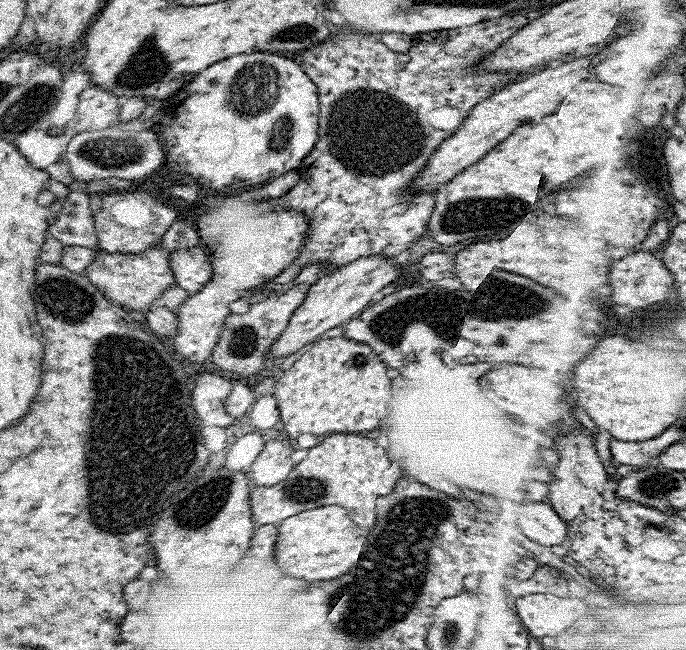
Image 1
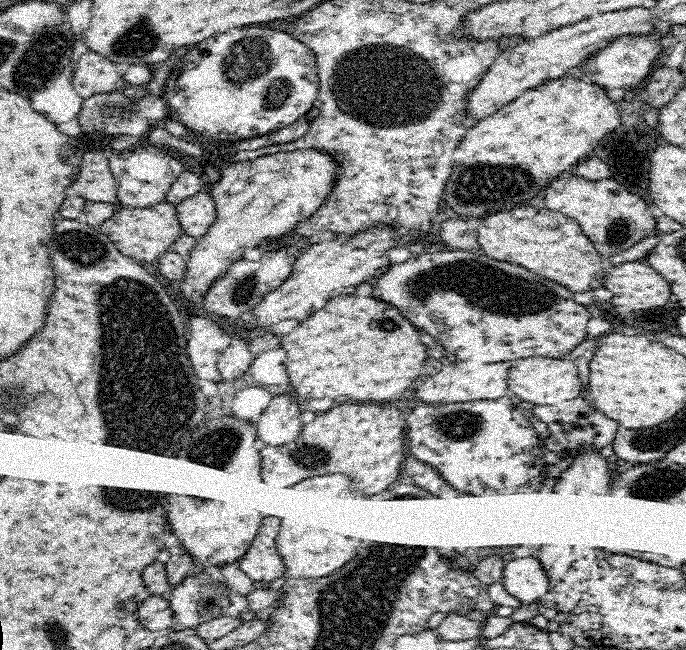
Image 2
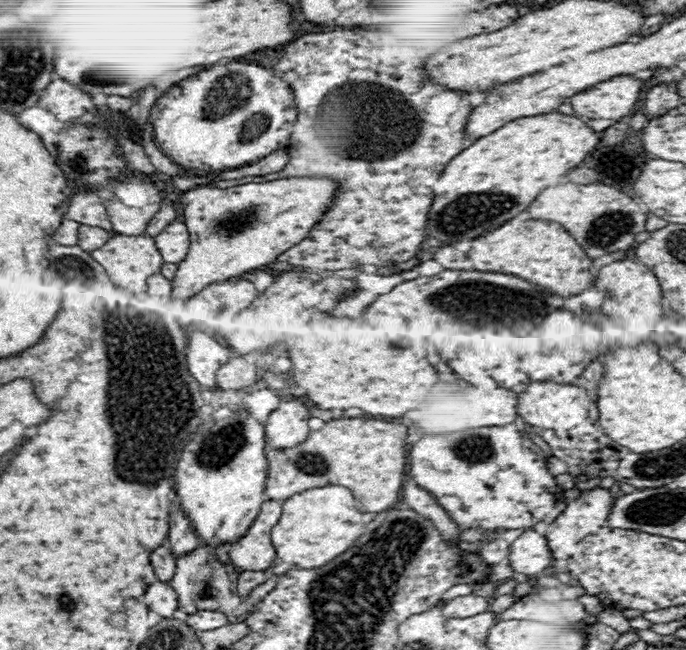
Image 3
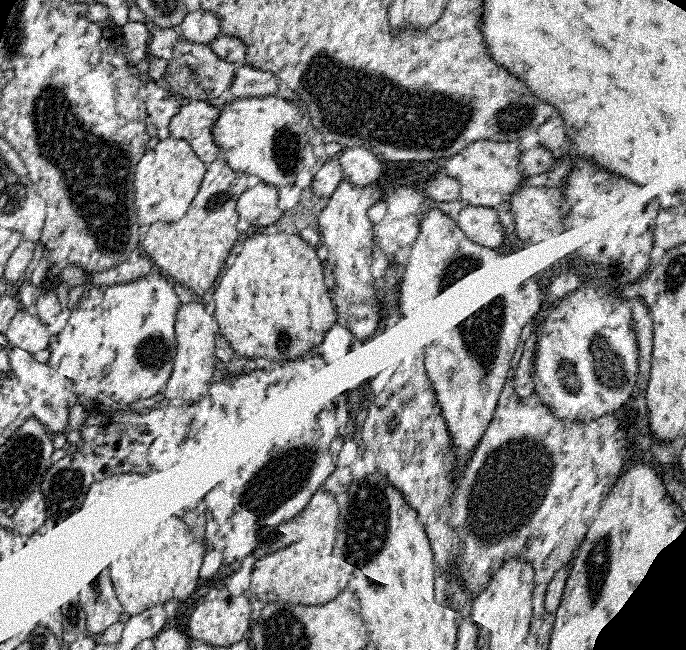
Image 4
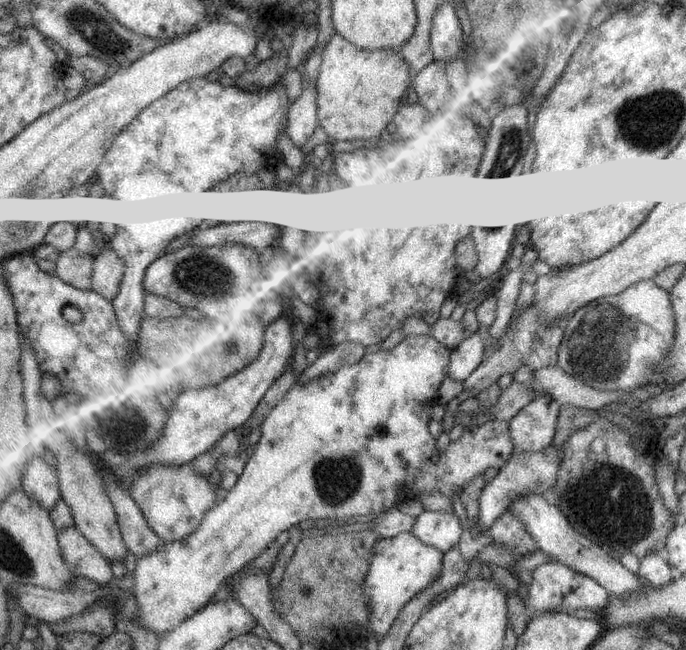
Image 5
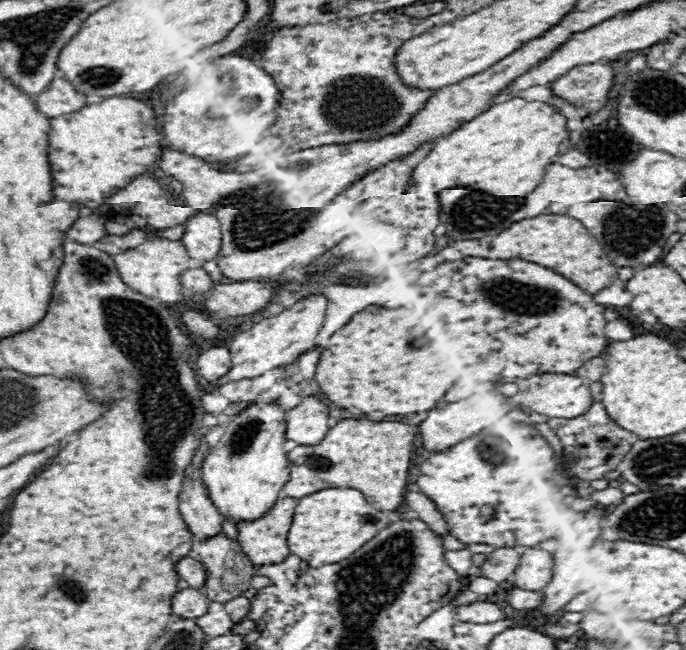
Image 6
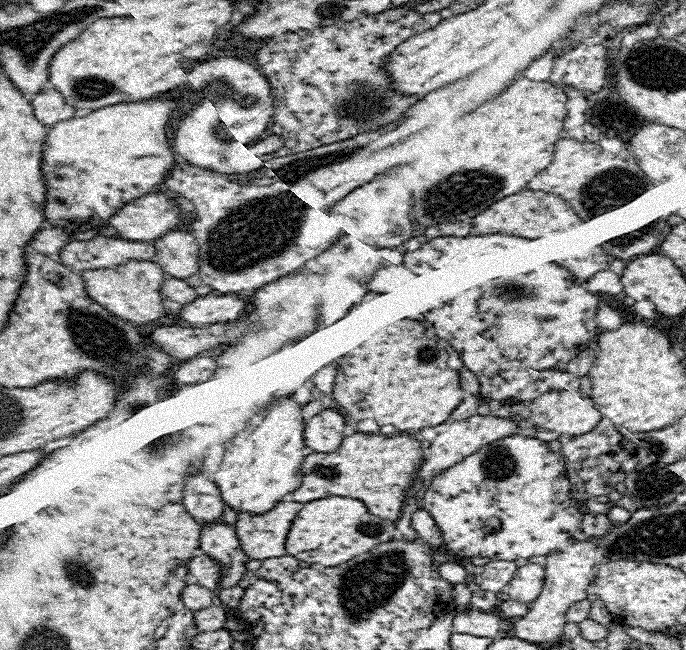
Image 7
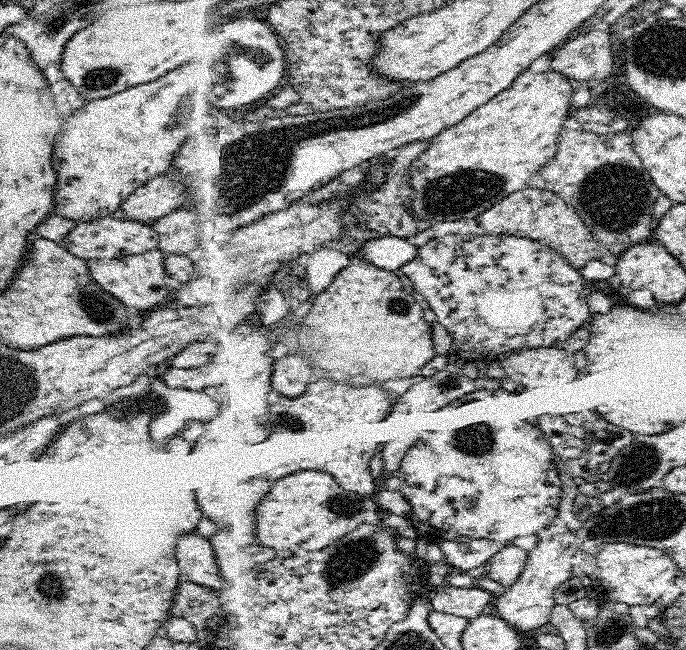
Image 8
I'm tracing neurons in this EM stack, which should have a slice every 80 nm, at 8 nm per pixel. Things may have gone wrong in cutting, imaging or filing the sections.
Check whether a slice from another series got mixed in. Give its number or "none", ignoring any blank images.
5

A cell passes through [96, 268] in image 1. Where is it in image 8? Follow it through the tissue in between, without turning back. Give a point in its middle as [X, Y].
[137, 280]

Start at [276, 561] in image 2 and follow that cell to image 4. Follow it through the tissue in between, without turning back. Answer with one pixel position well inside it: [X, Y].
[193, 122]

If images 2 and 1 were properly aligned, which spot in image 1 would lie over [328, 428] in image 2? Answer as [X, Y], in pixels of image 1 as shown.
[320, 458]

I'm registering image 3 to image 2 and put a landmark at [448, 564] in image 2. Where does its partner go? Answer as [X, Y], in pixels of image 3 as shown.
[457, 542]

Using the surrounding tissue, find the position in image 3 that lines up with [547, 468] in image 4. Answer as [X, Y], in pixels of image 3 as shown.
[336, 97]

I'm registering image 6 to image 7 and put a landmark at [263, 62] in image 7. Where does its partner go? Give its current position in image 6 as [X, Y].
[264, 61]

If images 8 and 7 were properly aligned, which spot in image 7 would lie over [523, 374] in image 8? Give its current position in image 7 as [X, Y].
[549, 417]

